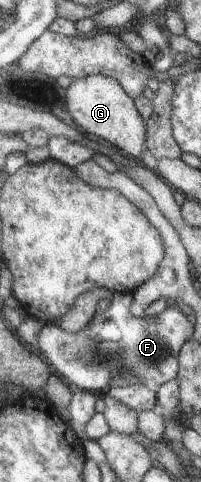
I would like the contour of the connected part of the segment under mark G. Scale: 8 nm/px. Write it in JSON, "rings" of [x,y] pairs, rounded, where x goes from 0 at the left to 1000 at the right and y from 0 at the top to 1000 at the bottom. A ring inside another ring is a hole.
{"rings":[[[433,156],[368,164],[328,187],[323,220],[373,263],[403,266],[413,276],[542,295],[652,328],[701,328],[721,307],[721,257],[662,216],[662,203],[622,191],[597,168],[522,156]]]}

